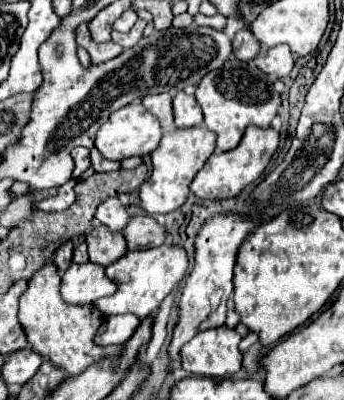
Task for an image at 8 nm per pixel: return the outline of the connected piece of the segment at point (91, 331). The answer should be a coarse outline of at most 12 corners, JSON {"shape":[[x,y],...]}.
{"shape":[[54,264],[20,296],[20,324],[36,354],[68,376],[122,346],[98,346],[104,314],[60,296]]}

